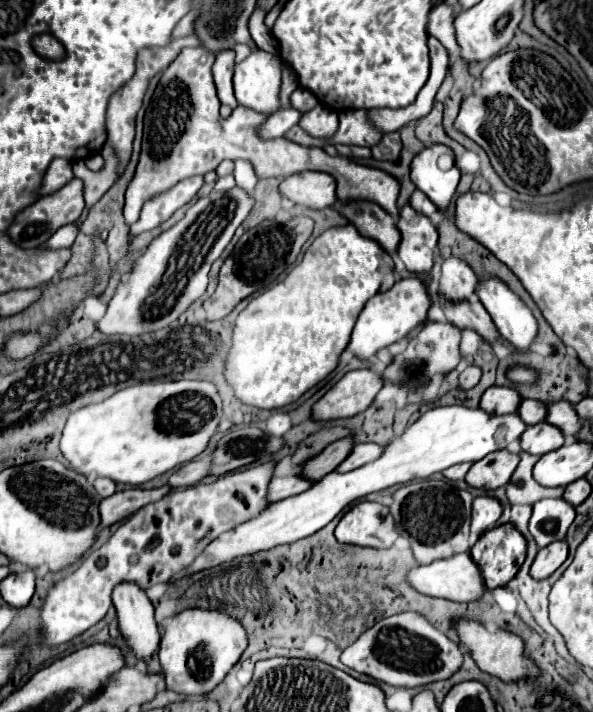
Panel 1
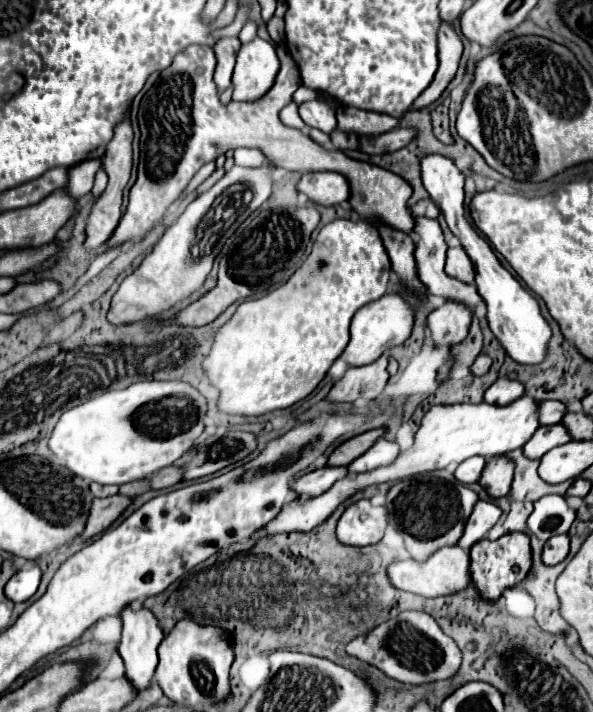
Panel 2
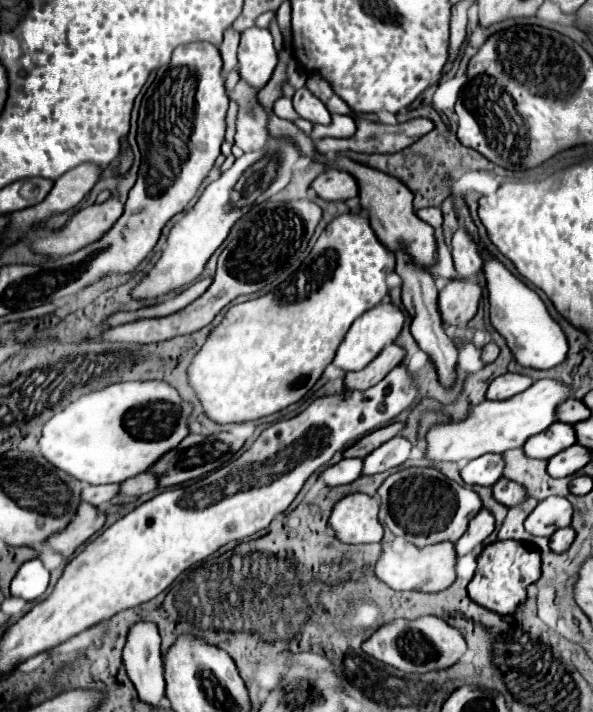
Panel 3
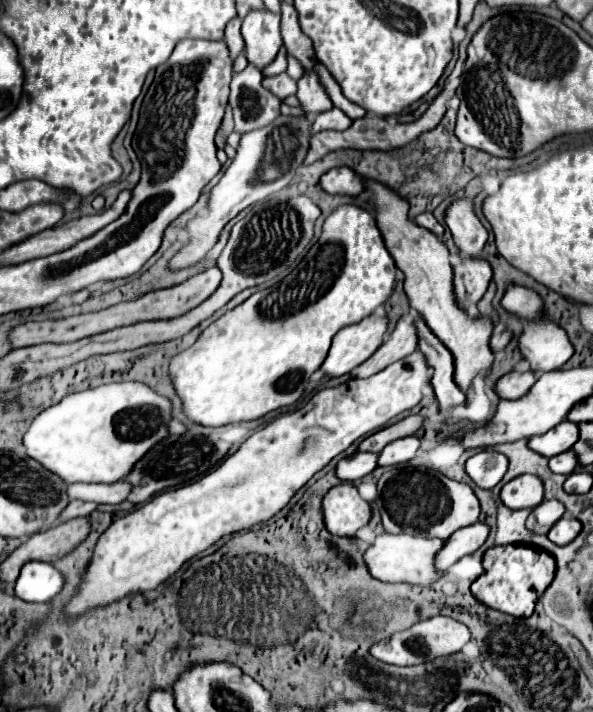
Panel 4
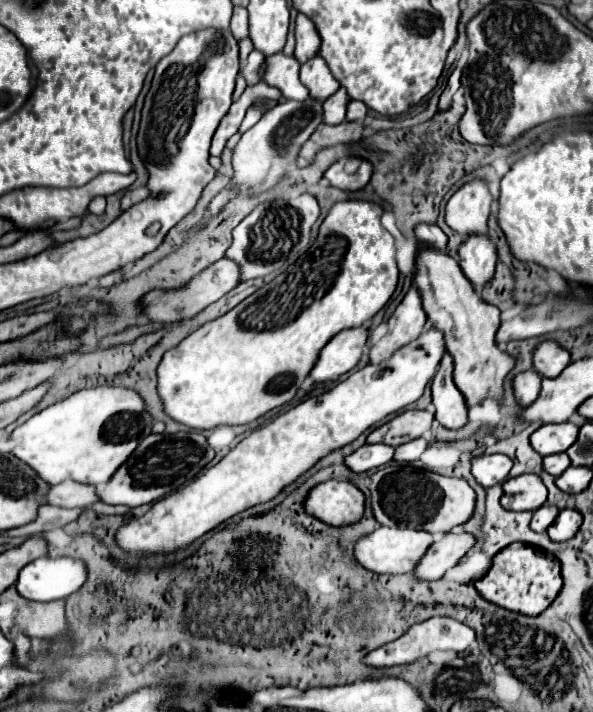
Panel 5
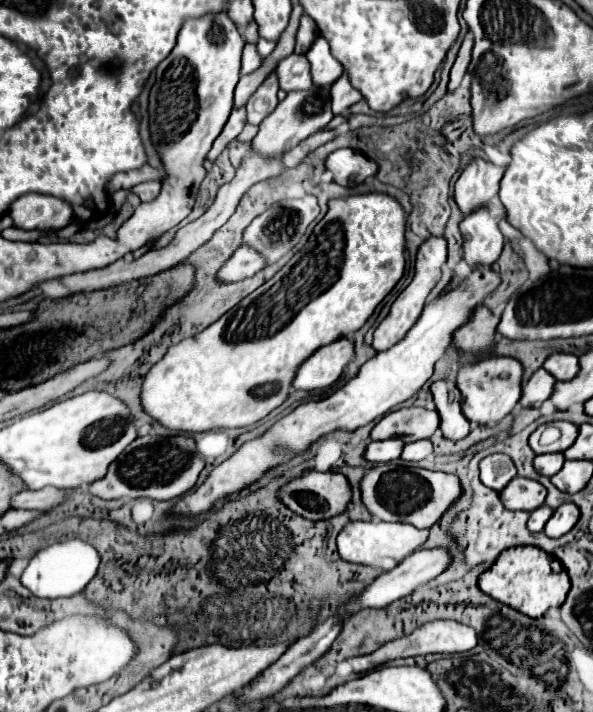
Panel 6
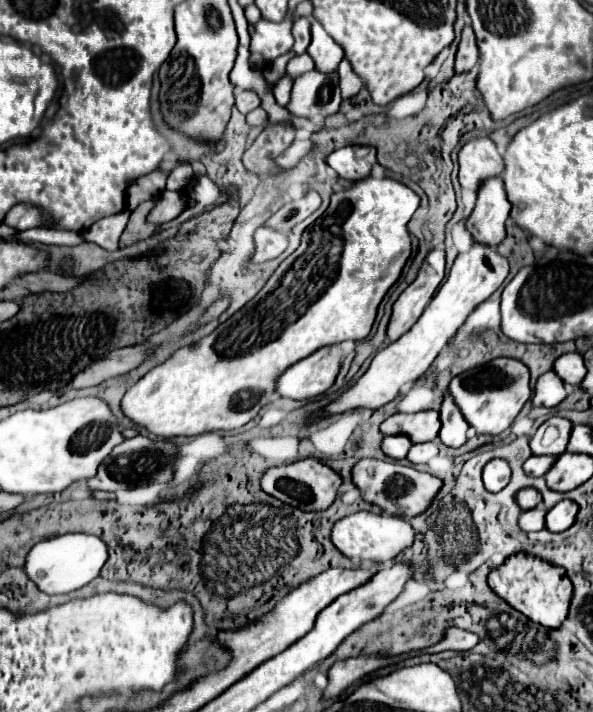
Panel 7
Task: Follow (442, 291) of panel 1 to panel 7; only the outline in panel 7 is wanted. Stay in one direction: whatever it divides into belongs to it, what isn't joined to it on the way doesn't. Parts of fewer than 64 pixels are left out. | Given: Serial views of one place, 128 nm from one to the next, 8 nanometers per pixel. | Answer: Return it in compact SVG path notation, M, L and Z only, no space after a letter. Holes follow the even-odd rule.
M488 136L474 138L466 146L462 146L462 150L458 152L458 164L460 186L474 192L484 180L500 176L504 170L504 160Z

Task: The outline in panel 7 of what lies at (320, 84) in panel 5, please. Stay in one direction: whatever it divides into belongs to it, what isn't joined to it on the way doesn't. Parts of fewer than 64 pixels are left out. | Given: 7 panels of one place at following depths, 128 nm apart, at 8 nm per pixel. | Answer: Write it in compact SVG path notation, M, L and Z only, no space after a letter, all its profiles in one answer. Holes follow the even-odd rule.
M310 18L312 22L312 42L308 46L308 54L312 56L318 72L336 72L340 60L344 58L344 50L326 34L326 30L318 24L318 20Z

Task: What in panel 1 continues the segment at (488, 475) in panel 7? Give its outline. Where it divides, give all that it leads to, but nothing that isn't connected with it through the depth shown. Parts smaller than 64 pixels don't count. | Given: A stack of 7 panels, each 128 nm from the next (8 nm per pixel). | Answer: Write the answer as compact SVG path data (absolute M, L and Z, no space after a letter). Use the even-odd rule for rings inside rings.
M464 462L464 464L456 464L456 466L452 466L452 468L448 468L448 470L444 470L442 474L448 478L448 480L464 480L464 476L466 476L466 472L470 470L470 462Z

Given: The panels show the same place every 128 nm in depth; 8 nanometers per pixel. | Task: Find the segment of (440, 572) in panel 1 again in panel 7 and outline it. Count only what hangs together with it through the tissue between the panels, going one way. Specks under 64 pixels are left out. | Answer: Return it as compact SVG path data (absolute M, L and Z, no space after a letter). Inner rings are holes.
M374 512L350 514L338 520L332 528L332 542L344 556L352 560L374 560L380 564L396 558L400 552L410 548L414 542L414 536L416 532L406 520L386 516L386 514L374 514Z

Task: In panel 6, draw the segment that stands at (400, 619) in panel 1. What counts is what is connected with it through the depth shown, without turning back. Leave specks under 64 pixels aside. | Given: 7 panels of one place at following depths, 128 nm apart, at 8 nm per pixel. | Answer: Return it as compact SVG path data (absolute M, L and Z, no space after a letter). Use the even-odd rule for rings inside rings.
M434 620L434 622L426 622L422 626L418 626L412 634L392 640L384 646L380 646L376 652L366 654L366 656L356 656L350 658L348 662L354 666L356 672L368 672L372 668L378 668L382 664L386 664L388 660L396 660L396 658L410 658L410 656L424 656L424 654L436 654L436 652L446 652L446 654L454 654L454 652L468 652L476 646L476 632L460 622L452 622L452 620Z

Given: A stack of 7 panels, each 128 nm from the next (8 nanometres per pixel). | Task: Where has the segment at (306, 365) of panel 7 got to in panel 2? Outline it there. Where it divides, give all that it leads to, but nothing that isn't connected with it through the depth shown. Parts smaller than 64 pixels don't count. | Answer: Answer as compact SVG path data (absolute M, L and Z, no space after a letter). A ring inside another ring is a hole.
M386 294L384 298L362 306L354 314L350 326L352 338L340 358L344 358L350 366L366 366L378 360L386 350L400 346L410 336L412 326L414 326L414 308L400 294Z

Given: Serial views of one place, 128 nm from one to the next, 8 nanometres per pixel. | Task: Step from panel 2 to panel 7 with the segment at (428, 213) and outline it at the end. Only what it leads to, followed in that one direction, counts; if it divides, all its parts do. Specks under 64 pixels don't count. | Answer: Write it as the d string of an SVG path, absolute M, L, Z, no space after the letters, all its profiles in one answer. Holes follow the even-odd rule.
M430 250L418 270L416 280L394 302L390 324L386 328L386 336L390 342L398 340L414 326L414 322L420 318L420 314L436 294L436 288L444 278L444 260L444 250Z

